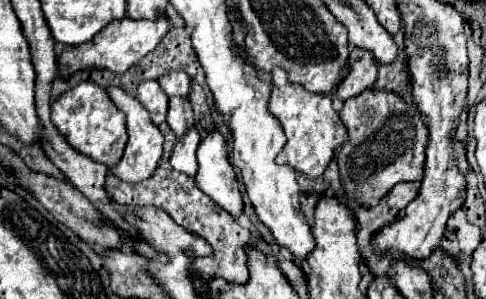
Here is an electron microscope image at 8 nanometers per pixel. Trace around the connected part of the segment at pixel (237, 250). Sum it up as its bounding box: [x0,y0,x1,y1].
[105,165,269,283]

